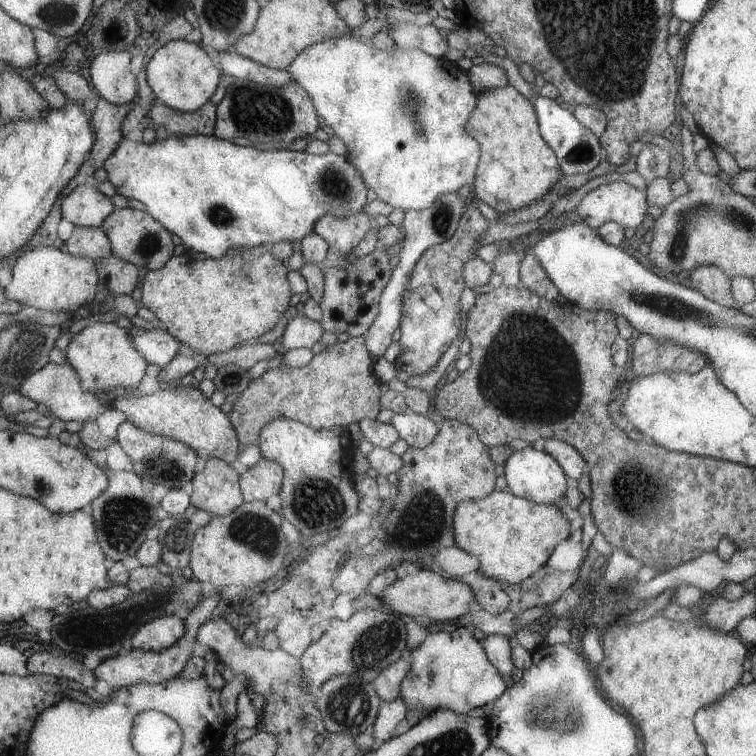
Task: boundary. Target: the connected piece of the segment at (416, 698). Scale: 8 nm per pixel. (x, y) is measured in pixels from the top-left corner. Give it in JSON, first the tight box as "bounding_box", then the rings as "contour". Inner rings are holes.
{"bounding_box":[398,626,507,714],"contour":[[[458,626],[451,632],[427,628],[423,642],[411,649],[409,656],[411,662],[398,690],[406,710],[420,713],[424,708],[429,714],[437,709],[447,709],[455,714],[466,714],[471,708],[487,707],[507,688],[484,648],[464,627]]]}

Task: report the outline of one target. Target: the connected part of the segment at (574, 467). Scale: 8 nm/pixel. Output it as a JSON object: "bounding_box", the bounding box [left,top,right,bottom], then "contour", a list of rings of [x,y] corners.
{"bounding_box":[542,439,587,488],"contour":[[[545,439],[542,451],[556,459],[568,476],[572,488],[575,488],[576,480],[581,476],[581,473],[587,470],[587,463],[582,456],[571,445],[557,439]]]}

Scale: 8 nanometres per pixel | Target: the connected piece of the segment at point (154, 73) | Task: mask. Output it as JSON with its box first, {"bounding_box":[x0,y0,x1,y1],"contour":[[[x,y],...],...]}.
{"bounding_box":[148,39,219,112],"contour":[[[184,39],[169,41],[161,46],[148,62],[148,85],[154,90],[157,100],[178,111],[191,112],[199,109],[201,105],[210,100],[214,93],[213,90],[216,90],[215,86],[218,85],[217,82],[219,82],[219,72],[211,64],[209,56],[199,48],[199,44],[190,43]]]}

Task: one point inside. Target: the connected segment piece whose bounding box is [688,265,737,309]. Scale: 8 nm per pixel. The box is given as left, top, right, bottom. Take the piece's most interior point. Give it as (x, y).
(712, 282)

